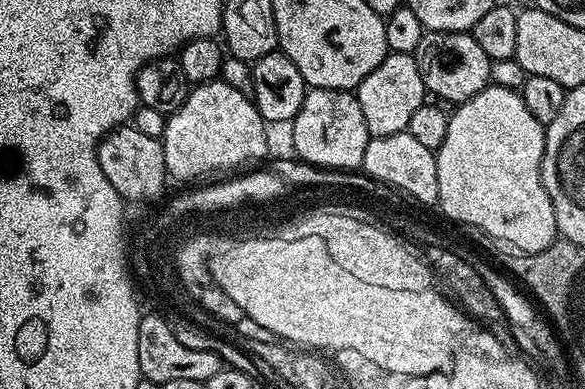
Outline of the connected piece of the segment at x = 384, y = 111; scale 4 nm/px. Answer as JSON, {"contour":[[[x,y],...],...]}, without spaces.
{"contour":[[[391,51],[370,74],[360,82],[356,89],[360,110],[364,110],[364,122],[371,137],[387,136],[407,131],[412,122],[412,114],[427,103],[428,93],[420,78],[413,55],[408,52]]]}

